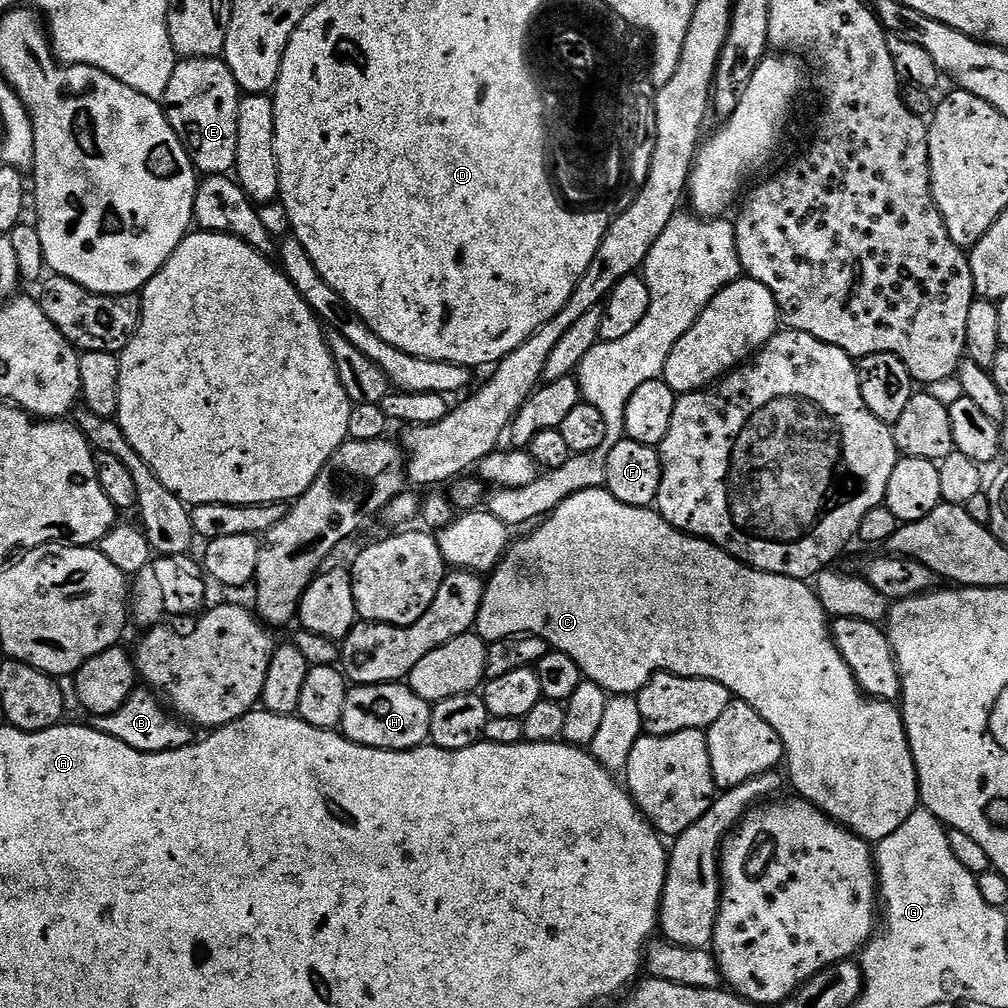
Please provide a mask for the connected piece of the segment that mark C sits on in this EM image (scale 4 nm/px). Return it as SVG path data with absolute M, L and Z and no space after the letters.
M605 487L582 490L566 498L562 506L552 511L551 516L543 517L532 530L533 532L525 540L520 540L517 544L515 541L509 547L495 572L487 577L482 606L475 627L475 631L485 642L501 640L507 636L542 638L547 642L549 649L574 658L574 662L578 662L580 667L581 677L585 680L593 680L609 694L639 694L657 672L671 672L674 676L689 676L699 680L718 682L726 686L726 690L730 690L735 699L746 702L746 706L754 706L754 710L758 710L758 714L762 714L762 718L766 718L766 722L774 726L774 734L782 738L786 769L788 768L787 779L791 784L792 780L796 780L792 788L799 799L809 800L815 808L825 812L831 820L837 820L854 835L869 842L890 838L890 834L894 834L894 830L898 830L898 826L902 826L902 822L910 818L912 811L920 804L920 783L916 781L915 771L910 770L912 751L904 729L903 715L896 714L890 717L887 724L882 717L871 716L870 713L864 712L862 705L848 700L846 693L828 692L831 688L855 689L856 679L850 666L846 666L846 658L842 658L834 642L828 613L825 612L815 591L805 581L769 572L759 572L758 569L736 560L728 552L723 552L709 540L691 536L670 526L670 522L666 522L666 518L662 518L655 507L639 508L626 506L626 502L618 502L618 498L614 498L614 494L610 494Z

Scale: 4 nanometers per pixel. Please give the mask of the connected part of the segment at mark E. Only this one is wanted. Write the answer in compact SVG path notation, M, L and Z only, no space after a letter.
M222 58L181 59L162 97L174 134L180 136L197 173L223 176L236 167L238 154L238 110L242 93L230 66Z

